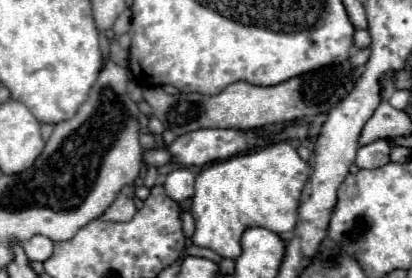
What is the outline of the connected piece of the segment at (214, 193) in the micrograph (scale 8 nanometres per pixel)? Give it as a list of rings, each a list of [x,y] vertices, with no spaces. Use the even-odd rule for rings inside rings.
[[[286,141],[268,143],[266,147],[208,165],[196,175],[196,193],[190,209],[196,221],[192,243],[214,249],[220,257],[236,259],[242,251],[240,237],[248,227],[266,227],[274,233],[292,231],[308,179],[310,165],[296,153],[296,147]]]

